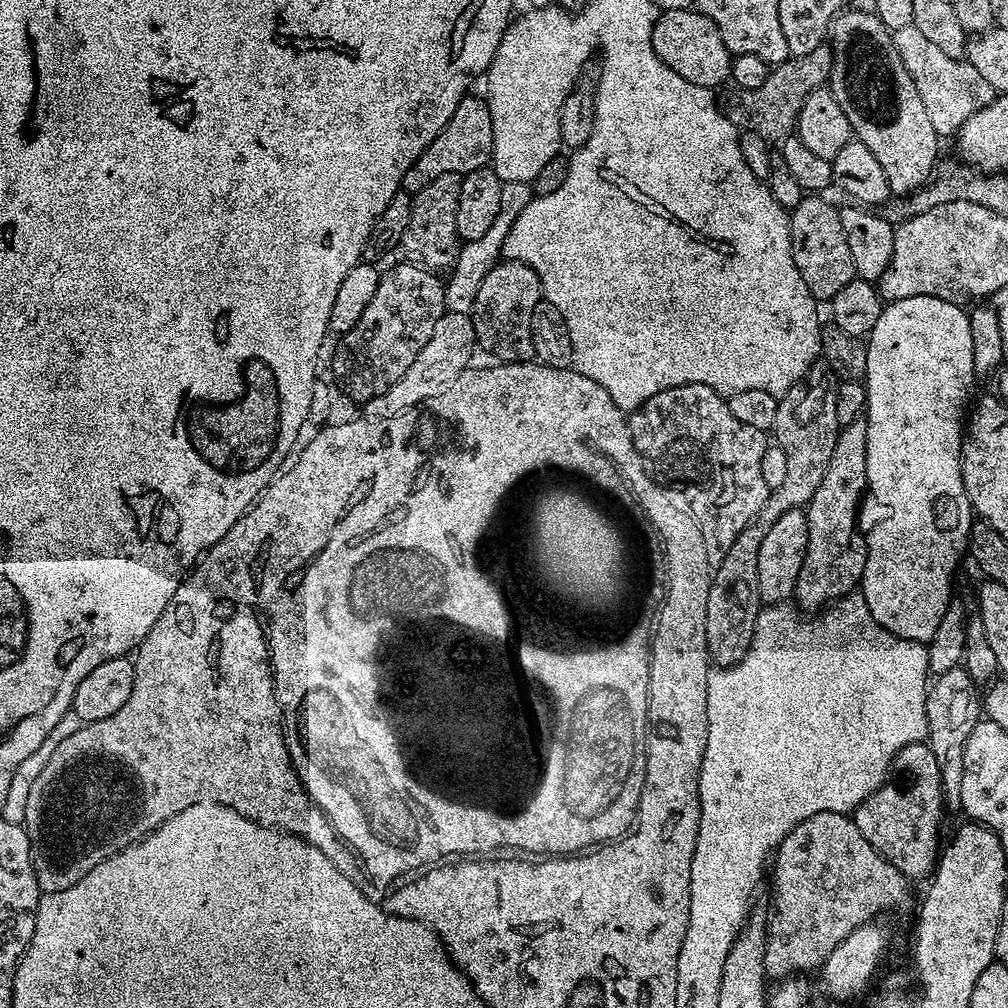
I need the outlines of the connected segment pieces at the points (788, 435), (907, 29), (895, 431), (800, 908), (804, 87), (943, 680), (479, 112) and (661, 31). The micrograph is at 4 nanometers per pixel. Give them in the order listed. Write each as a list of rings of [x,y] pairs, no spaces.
[[[817,362],[790,390],[779,397],[778,414],[774,418],[771,435],[775,447],[786,454],[786,475],[782,486],[769,491],[762,510],[755,520],[746,525],[738,538],[730,542],[730,550],[715,565],[708,585],[706,598],[706,642],[711,663],[716,666],[736,664],[748,652],[756,629],[756,618],[762,611],[760,579],[758,578],[758,554],[766,538],[766,530],[795,508],[803,509],[814,498],[814,490],[822,486],[826,466],[830,466],[830,454],[834,454],[836,435],[840,433],[835,409],[838,381],[830,366]]]
[[[913,24],[902,26],[902,30],[892,33],[892,41],[898,50],[898,58],[902,58],[902,66],[910,70],[910,78],[918,86],[918,94],[922,94],[922,106],[926,106],[926,114],[930,118],[930,126],[934,126],[937,137],[955,137],[961,126],[978,110],[990,106],[990,102],[997,97],[996,91],[974,70],[974,66],[967,59],[955,60],[942,54],[929,42],[922,30]]]
[[[919,296],[918,298],[902,298],[885,303],[880,309],[878,322],[874,322],[874,330],[866,337],[866,374],[862,381],[867,389],[866,419],[866,489],[867,495],[880,508],[888,513],[866,532],[868,553],[866,554],[866,570],[860,579],[859,591],[864,593],[864,601],[874,618],[886,630],[895,636],[907,640],[927,642],[934,638],[934,630],[938,630],[938,622],[942,622],[942,614],[946,614],[949,604],[953,603],[952,575],[960,564],[960,555],[965,555],[968,547],[968,535],[974,523],[972,504],[968,501],[966,486],[962,478],[960,465],[960,445],[964,443],[964,429],[966,427],[966,409],[969,407],[968,395],[972,392],[972,383],[978,380],[974,370],[974,342],[970,338],[970,322],[968,312],[960,304],[951,304],[949,300],[934,298],[933,296]]]
[[[823,812],[822,814],[814,814],[810,818],[806,818],[802,822],[798,822],[798,826],[794,826],[794,830],[790,830],[790,834],[786,834],[786,838],[780,844],[774,853],[774,864],[776,860],[776,913],[770,916],[768,926],[768,937],[766,938],[766,962],[764,963],[764,971],[769,977],[773,976],[773,981],[779,982],[785,978],[795,977],[797,974],[808,974],[811,970],[819,969],[820,965],[826,962],[826,958],[830,954],[830,950],[834,950],[834,946],[838,946],[838,942],[842,942],[842,938],[846,938],[846,934],[850,934],[854,930],[858,930],[858,926],[862,926],[866,921],[879,917],[880,912],[888,912],[891,908],[900,908],[908,900],[908,887],[910,881],[907,876],[902,875],[890,862],[886,862],[886,858],[882,858],[882,854],[878,854],[878,850],[874,850],[874,846],[870,846],[870,842],[866,842],[866,838],[862,838],[862,830],[858,830],[855,819],[851,815],[842,812]]]
[[[827,43],[818,46],[818,50],[810,50],[810,54],[789,56],[782,63],[769,71],[766,82],[755,90],[732,90],[728,97],[723,97],[722,111],[730,122],[741,132],[749,131],[758,134],[767,142],[783,142],[796,130],[796,119],[802,110],[802,102],[810,98],[814,90],[825,87],[832,73],[832,50]]]
[[[957,666],[939,673],[929,683],[926,694],[926,743],[930,750],[934,750],[944,798],[949,805],[959,805],[966,738],[970,738],[970,730],[974,730],[981,718],[982,696],[978,691],[978,685],[972,681],[970,674],[966,674],[964,667]]]
[[[469,94],[458,102],[458,110],[454,110],[450,122],[446,122],[434,142],[430,142],[430,146],[422,150],[414,166],[406,170],[403,191],[415,194],[430,186],[434,178],[442,178],[442,174],[463,174],[485,167],[491,161],[493,146],[494,126],[490,122],[488,105],[481,97],[479,100],[475,94]]]
[[[694,10],[661,11],[656,17],[652,45],[654,54],[658,54],[658,58],[662,58],[662,62],[674,70],[674,74],[682,74],[686,82],[716,90],[723,80],[731,77],[733,55],[728,51],[726,42],[722,42],[718,26]]]

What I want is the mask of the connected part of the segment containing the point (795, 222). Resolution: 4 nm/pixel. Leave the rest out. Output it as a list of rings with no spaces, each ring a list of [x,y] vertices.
[[[819,194],[805,195],[798,206],[791,209],[792,261],[806,282],[806,290],[817,302],[831,302],[850,281],[857,279],[854,258],[850,258],[850,245],[846,243],[846,233],[842,230],[840,209],[824,202]]]

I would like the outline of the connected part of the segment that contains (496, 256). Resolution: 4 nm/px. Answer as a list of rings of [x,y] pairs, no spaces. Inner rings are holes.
[[[504,182],[501,191],[501,205],[498,206],[498,215],[494,218],[493,225],[486,230],[481,239],[465,241],[461,247],[458,258],[449,271],[444,289],[445,309],[452,313],[470,314],[474,301],[478,296],[478,289],[485,281],[486,274],[501,261],[506,235],[514,228],[520,220],[523,210],[532,201],[534,193],[532,185],[522,182]]]

